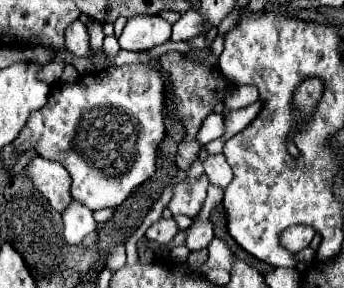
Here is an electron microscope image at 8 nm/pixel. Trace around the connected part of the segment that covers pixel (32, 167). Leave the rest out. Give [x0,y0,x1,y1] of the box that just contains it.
[25,155,71,213]

